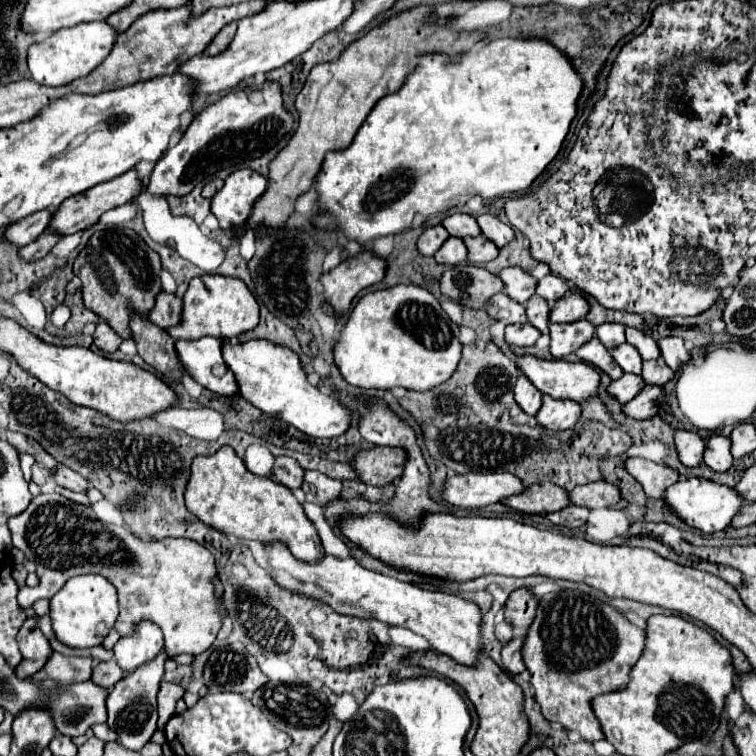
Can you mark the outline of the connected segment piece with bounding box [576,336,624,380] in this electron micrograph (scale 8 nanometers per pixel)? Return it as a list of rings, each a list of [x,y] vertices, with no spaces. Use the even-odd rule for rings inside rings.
[[[594,336],[590,342],[586,342],[584,346],[580,346],[580,348],[576,350],[576,356],[578,356],[582,362],[588,362],[588,364],[600,368],[602,372],[606,372],[606,374],[608,374],[610,378],[614,378],[614,380],[618,380],[618,378],[624,374],[624,370],[614,362],[610,350],[604,348],[604,346],[598,342],[596,336]]]

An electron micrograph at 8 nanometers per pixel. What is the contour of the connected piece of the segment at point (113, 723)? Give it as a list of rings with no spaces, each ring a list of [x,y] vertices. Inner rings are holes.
[[[158,654],[152,662],[140,666],[134,674],[124,676],[114,690],[110,692],[106,706],[108,706],[108,726],[118,734],[118,740],[124,748],[128,750],[140,750],[150,736],[156,730],[156,722],[158,722],[158,712],[156,712],[156,694],[158,694],[158,686],[160,686],[160,678],[164,674],[164,660],[166,654]]]

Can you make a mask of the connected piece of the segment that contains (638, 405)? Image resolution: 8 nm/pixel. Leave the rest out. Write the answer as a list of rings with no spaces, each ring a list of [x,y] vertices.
[[[646,386],[634,400],[624,404],[624,412],[638,420],[652,418],[652,416],[656,416],[658,406],[664,400],[666,400],[666,392],[662,386]]]

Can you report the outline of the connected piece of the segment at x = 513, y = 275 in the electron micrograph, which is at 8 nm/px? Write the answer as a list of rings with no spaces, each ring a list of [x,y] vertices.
[[[504,268],[498,276],[500,276],[502,282],[506,284],[504,292],[506,292],[512,300],[516,300],[516,302],[520,302],[520,304],[526,304],[528,298],[532,298],[534,292],[536,292],[538,280],[536,280],[534,276],[530,276],[530,274],[528,274],[526,270],[522,270],[522,268]]]

